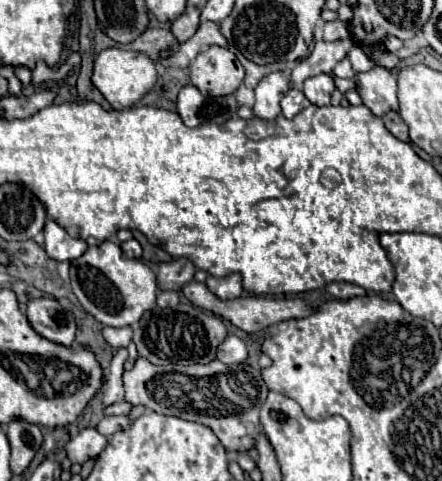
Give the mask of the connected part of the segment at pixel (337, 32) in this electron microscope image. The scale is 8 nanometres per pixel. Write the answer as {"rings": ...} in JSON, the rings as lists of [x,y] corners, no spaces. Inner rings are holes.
{"rings":[[[332,20],[332,22],[326,22],[324,28],[322,28],[322,40],[334,42],[334,40],[340,40],[340,38],[346,38],[346,36],[348,36],[348,22]]]}

